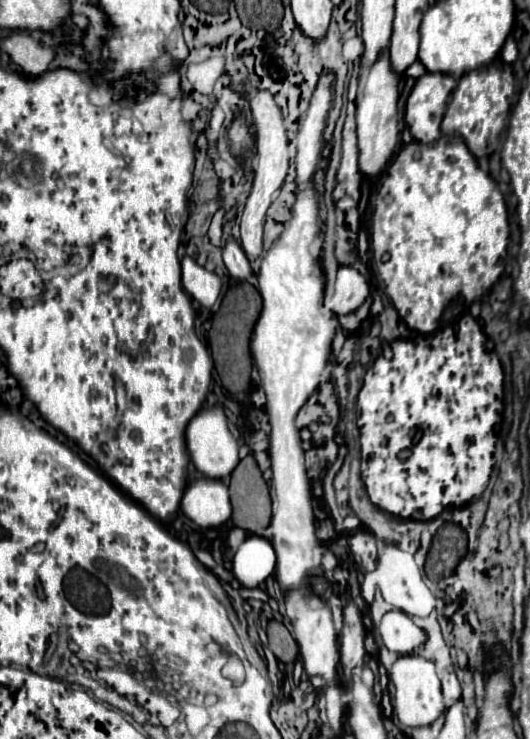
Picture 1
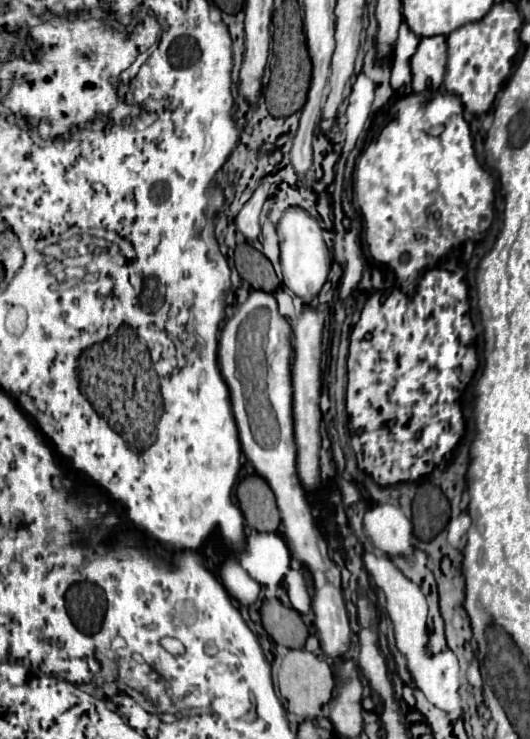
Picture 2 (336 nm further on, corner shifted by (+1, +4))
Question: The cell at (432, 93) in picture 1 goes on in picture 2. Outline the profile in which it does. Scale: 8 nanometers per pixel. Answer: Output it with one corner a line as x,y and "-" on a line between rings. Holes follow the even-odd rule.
445,35
421,37
415,55
411,57
411,75
413,91
431,93
439,89
445,75

